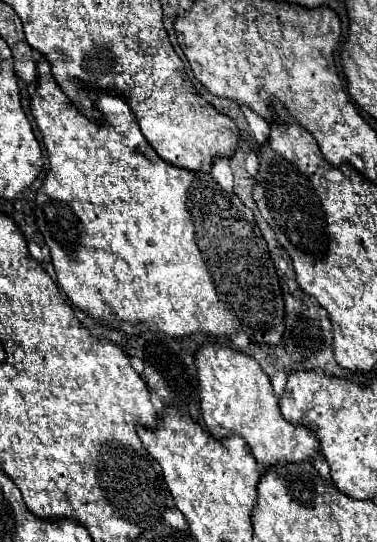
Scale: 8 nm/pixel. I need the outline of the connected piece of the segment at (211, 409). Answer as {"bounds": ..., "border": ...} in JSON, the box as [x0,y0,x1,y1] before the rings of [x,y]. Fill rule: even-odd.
{"bounds":[195,343,319,469],"border":[[[203,343],[203,349],[197,351],[195,361],[203,421],[215,439],[227,439],[229,435],[243,437],[261,469],[313,461],[319,455],[317,439],[309,433],[309,429],[291,425],[281,417],[279,401],[273,395],[269,377],[253,357],[247,357],[221,343]]]}

